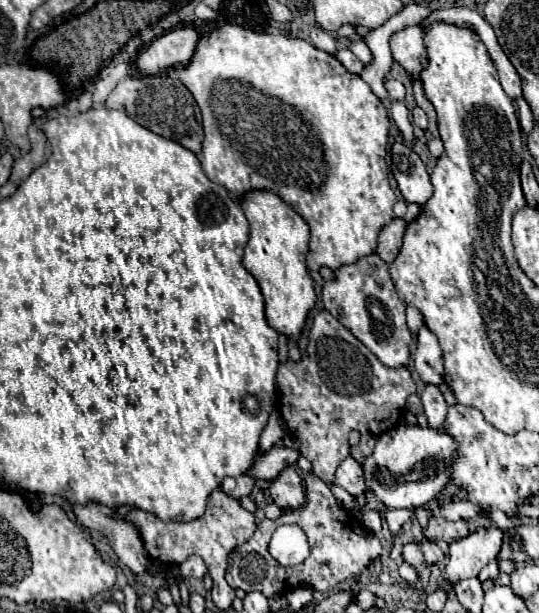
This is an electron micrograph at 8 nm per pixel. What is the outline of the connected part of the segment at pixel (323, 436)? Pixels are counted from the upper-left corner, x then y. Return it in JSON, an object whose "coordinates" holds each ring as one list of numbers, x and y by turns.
{"coordinates":[[321,310,311,326,309,332,309,344,299,362,293,362,287,358,285,362,279,364,277,372,277,410,281,412,287,430,295,434,299,440,299,452,313,464,313,472,325,480,333,482,335,480,335,470,339,464,349,456,349,444,347,436,351,430,357,430,361,434,373,434,381,436,383,432,391,430,397,426,401,420,405,406,407,406,407,396,415,394,415,382,411,378,411,372,407,368,389,368,383,366,377,356,365,348,331,312]]}

